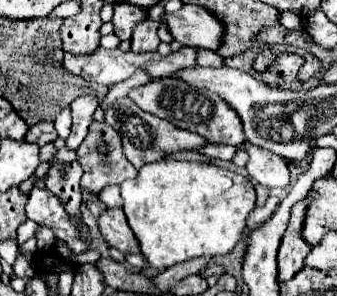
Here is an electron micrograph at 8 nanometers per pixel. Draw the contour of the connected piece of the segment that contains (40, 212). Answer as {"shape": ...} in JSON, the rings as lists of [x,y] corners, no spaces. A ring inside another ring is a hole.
{"shape":[[[34,187],[30,191],[30,199],[27,201],[25,210],[27,219],[50,227],[56,233],[56,237],[66,241],[74,253],[84,253],[88,249],[88,243],[80,241],[78,231],[68,219],[58,197],[52,195],[48,189]]]}

